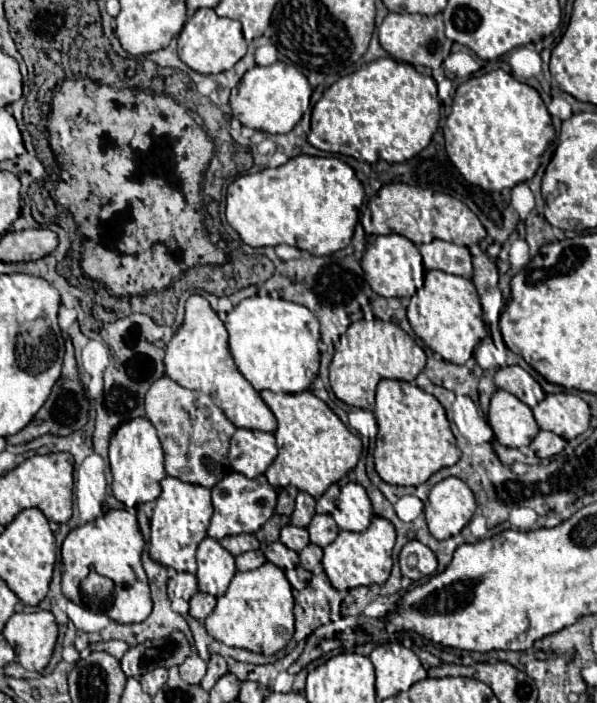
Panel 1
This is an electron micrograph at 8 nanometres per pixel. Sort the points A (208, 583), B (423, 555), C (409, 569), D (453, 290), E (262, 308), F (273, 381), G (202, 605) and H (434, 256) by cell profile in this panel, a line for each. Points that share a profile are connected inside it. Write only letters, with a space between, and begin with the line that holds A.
A
B C
D
E F
G
H

